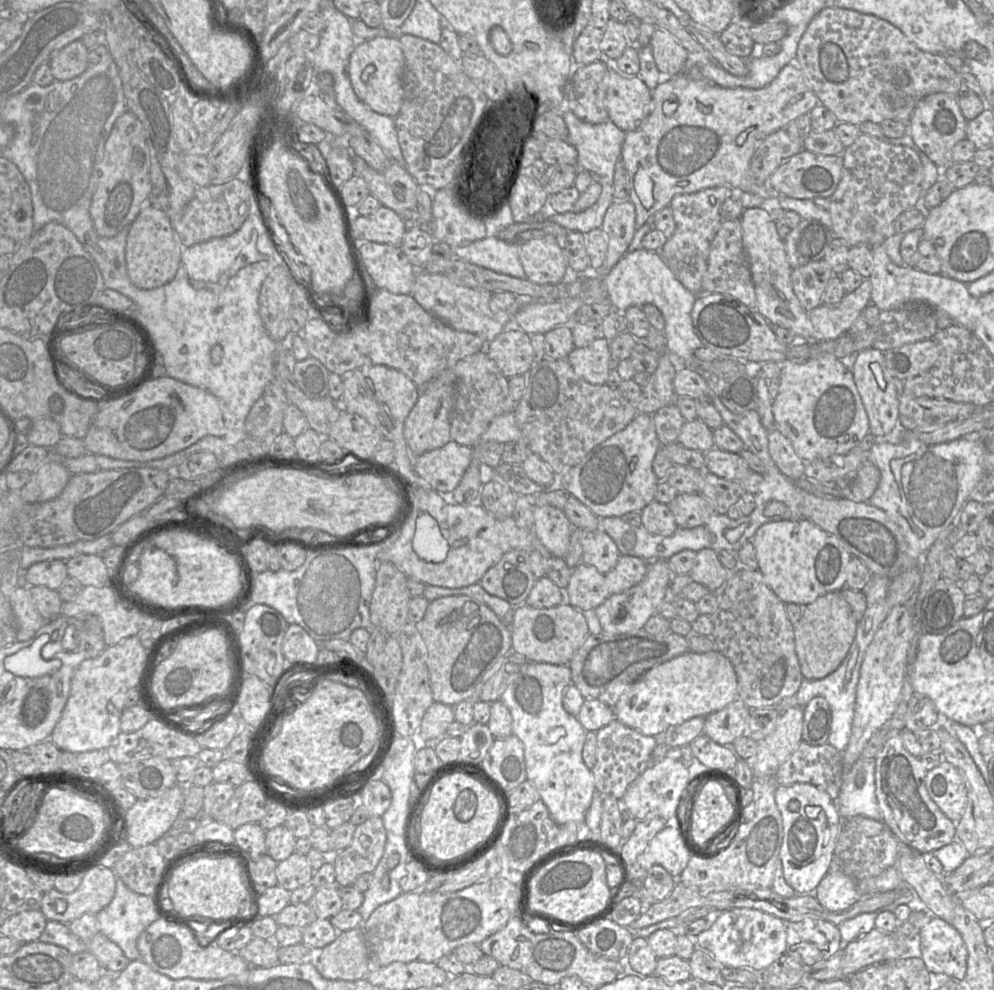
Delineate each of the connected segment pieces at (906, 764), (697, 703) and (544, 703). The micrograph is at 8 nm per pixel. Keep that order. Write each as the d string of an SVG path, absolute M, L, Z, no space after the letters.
M901 733L890 738L875 757L875 793L883 822L897 839L917 852L931 853L954 841L956 824L930 797L925 786L928 771L903 744Z
M718 650L707 653L688 651L648 670L618 700L615 719L645 736L656 736L669 727L694 717L706 717L720 711L737 699L737 676L730 660Z
M529 661L510 678L510 684L502 694L500 701L511 713L512 734L523 744L527 780L536 788L540 800L546 805L552 819L559 825L574 822L582 826L596 787L592 771L584 764L582 758L587 731L577 717L567 713L562 705L563 693L571 684L571 670L568 665Z

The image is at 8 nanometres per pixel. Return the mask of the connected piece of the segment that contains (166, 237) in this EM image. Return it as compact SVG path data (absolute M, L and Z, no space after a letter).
M148 206L130 224L125 261L130 281L140 289L154 289L169 283L176 275L182 248L170 217L163 211Z

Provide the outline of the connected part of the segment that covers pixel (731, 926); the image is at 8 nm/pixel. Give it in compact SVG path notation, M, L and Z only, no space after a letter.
M731 909L705 919L709 921L710 928L691 938L696 948L708 952L720 967L748 968L760 973L785 954L787 923L773 915L756 909Z

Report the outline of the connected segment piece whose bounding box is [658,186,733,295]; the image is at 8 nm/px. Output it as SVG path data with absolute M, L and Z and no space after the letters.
M719 186L675 195L669 205L675 221L675 231L658 252L675 277L695 295L704 294L701 286L708 266L710 246L723 222L720 206L732 195L733 189Z

